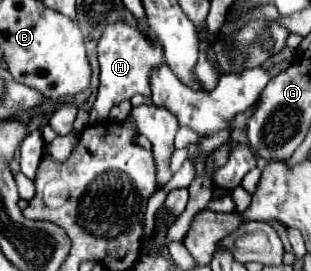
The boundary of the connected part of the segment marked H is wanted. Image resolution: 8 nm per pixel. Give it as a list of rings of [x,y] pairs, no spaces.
[[[116,23],[106,27],[98,43],[98,63],[100,63],[100,87],[96,101],[90,109],[90,123],[106,121],[114,105],[130,99],[136,93],[150,95],[150,71],[164,63],[164,53],[158,43],[150,43],[148,39],[144,39],[138,27]]]

